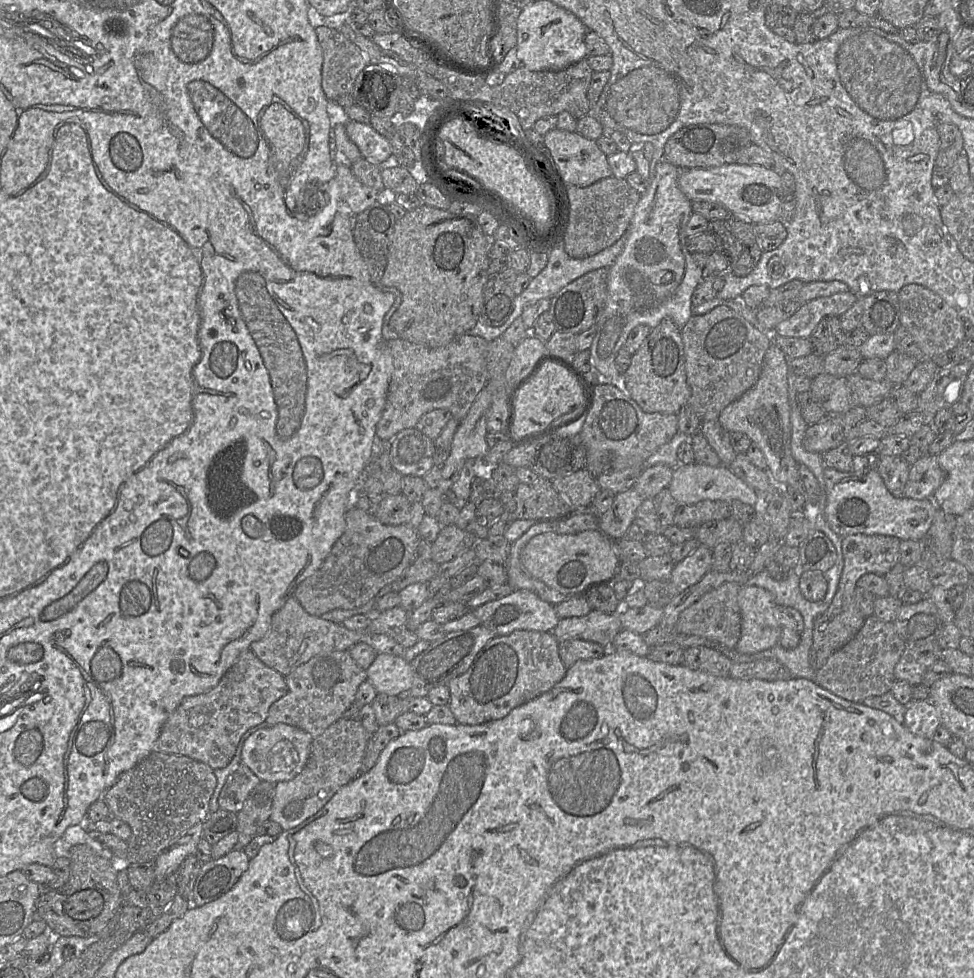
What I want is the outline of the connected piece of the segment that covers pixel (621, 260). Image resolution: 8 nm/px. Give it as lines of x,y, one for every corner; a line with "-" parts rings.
665,160
656,164
655,174
634,208
624,248
609,267
606,301
589,349
593,371
606,382
621,384
615,359
633,328
645,325
653,329
668,318
682,329
693,315
692,294
702,279
686,247
685,227
693,212
691,201
678,185
681,170

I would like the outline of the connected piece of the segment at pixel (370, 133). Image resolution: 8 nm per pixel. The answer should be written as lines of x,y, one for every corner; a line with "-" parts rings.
350,120
346,121
345,129
349,139
358,147
362,158
371,163
384,165
392,155
389,140
370,124

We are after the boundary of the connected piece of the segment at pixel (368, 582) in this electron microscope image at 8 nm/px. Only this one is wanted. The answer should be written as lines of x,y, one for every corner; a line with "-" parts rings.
356,506
347,510
345,520
345,532
334,544
324,563
313,575
303,580
294,592
294,597
310,615
319,617
336,609
361,607
412,564
412,555
420,537
418,529
409,523
386,525

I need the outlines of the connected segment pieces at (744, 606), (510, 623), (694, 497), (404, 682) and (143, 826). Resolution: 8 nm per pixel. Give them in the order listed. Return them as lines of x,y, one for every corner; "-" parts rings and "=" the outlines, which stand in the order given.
742,585
738,604
741,614
741,635
735,647
738,653
750,655
780,643
782,627
774,616
777,604
770,592
=
514,590
499,600
485,603
471,611
479,620
479,626
492,631
496,636
506,636
519,630
552,632
560,620
555,605
541,600
536,594
527,590
=
693,462
679,464
673,469
672,479
667,487
679,505
692,505
703,500
734,501
739,500
751,506
758,506
758,498
754,490
738,478
728,466
708,466
=
378,653
366,671
378,693
406,696
412,686
411,664
402,656
=
153,751
131,769
121,773
105,791
103,800
112,817
127,823
131,836
123,868
155,859
196,824
210,814
209,803
217,785
213,769
184,755

